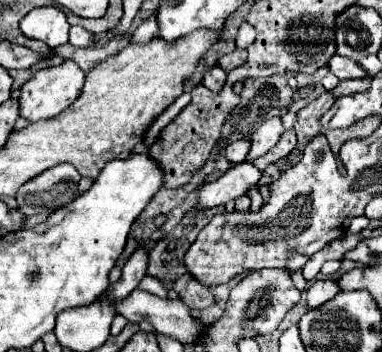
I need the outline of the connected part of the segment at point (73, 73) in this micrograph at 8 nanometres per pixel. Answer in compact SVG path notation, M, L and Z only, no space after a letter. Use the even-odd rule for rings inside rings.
M67 59L61 65L55 67L47 67L47 69L39 69L23 87L21 87L21 97L19 97L19 105L21 105L21 115L29 121L41 121L41 119L51 119L55 115L59 115L61 111L65 111L81 93L81 87L85 83L85 73L83 69Z

